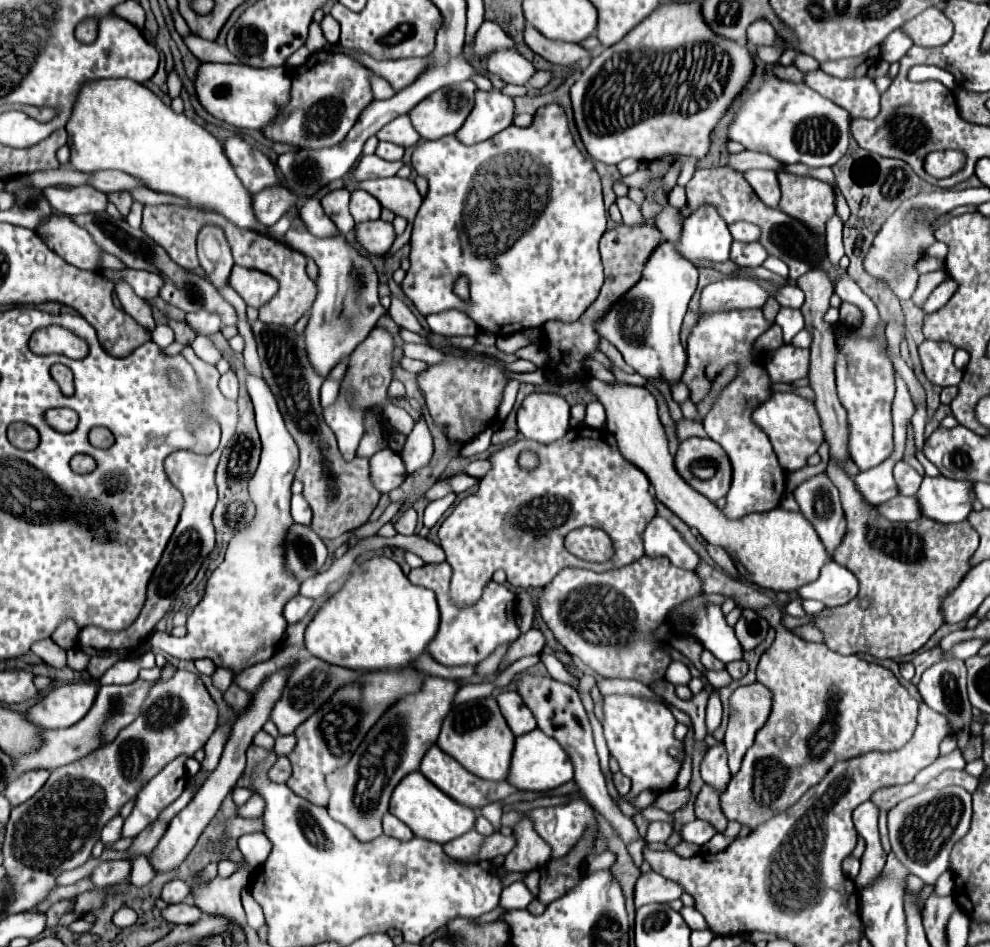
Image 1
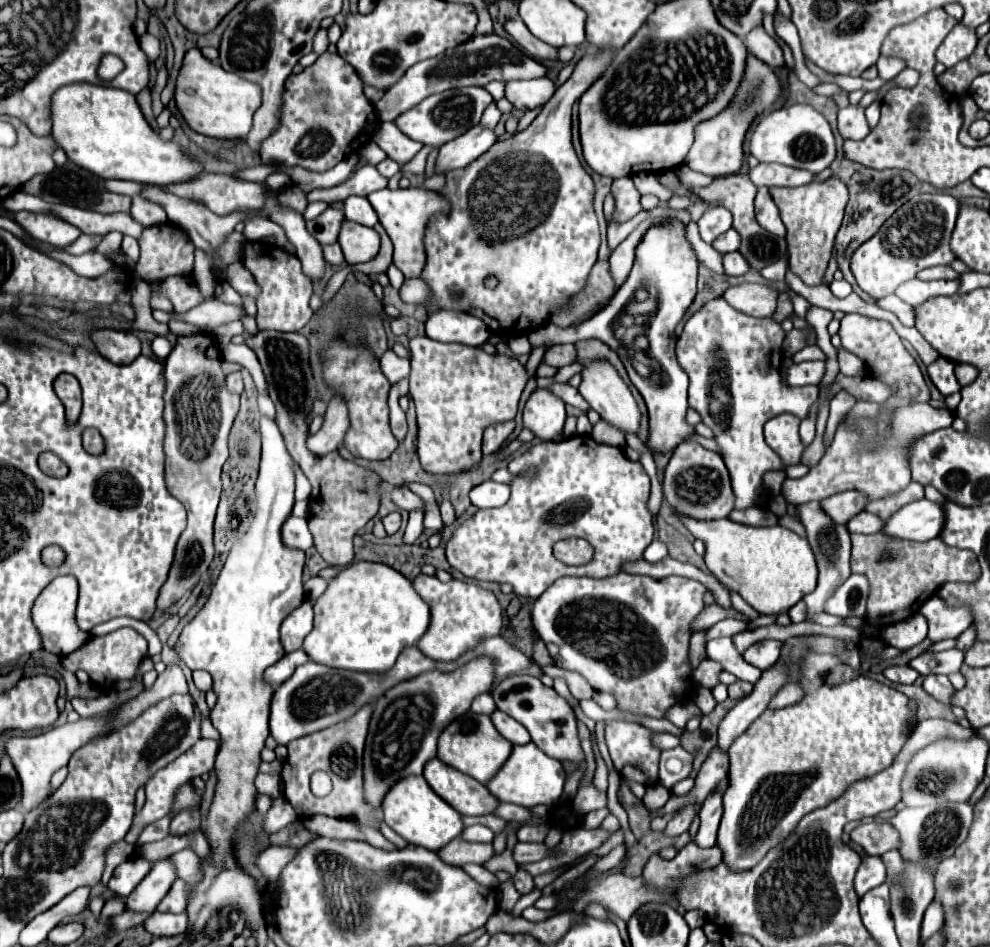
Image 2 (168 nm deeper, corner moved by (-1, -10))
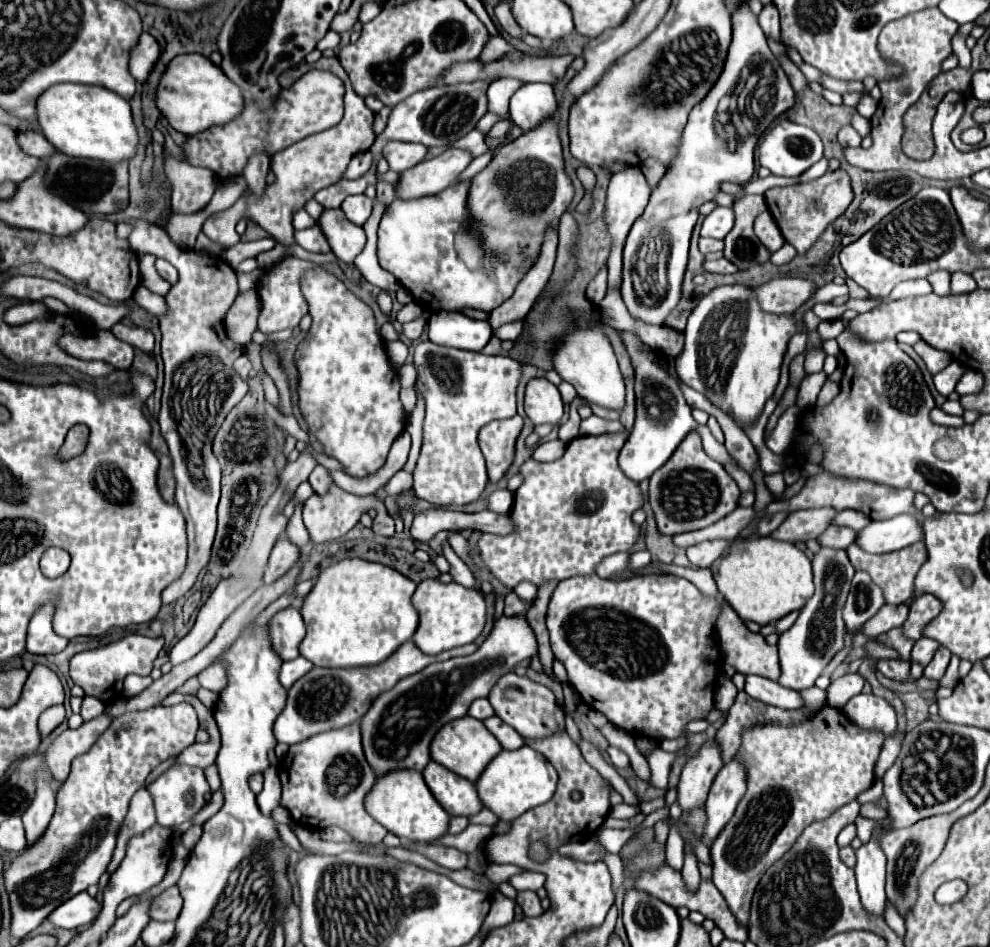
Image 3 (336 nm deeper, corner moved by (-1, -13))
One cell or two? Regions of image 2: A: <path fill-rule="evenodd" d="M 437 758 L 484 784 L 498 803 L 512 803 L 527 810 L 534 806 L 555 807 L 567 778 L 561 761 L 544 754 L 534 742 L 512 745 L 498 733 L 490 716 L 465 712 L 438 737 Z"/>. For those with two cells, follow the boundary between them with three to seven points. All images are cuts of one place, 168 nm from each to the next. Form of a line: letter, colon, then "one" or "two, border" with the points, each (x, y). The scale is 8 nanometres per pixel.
A: two, border (513, 745), (507, 760), (484, 784)

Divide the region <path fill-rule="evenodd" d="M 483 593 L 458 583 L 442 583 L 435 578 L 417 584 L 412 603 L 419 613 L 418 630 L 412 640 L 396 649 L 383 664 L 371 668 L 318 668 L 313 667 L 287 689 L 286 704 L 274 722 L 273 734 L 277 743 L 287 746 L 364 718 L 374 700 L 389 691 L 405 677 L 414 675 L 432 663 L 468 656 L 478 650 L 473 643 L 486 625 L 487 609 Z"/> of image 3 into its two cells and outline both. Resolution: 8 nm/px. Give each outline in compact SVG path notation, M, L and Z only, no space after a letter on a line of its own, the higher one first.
M435 578L417 584L412 603L419 613L418 630L412 640L425 655L438 655L444 651L473 643L486 625L487 609L483 593L458 583L442 583Z
M407 641L396 649L383 664L371 668L318 668L313 667L306 675L300 677L290 689L287 689L286 704L274 722L273 734L277 743L287 746L301 743L305 739L330 731L341 729L345 725L359 722L364 718L374 700L380 694L389 691L405 677L414 675L432 663L448 661L458 656L468 656L478 650L476 643L467 643L438 655L425 655L417 648L414 641Z

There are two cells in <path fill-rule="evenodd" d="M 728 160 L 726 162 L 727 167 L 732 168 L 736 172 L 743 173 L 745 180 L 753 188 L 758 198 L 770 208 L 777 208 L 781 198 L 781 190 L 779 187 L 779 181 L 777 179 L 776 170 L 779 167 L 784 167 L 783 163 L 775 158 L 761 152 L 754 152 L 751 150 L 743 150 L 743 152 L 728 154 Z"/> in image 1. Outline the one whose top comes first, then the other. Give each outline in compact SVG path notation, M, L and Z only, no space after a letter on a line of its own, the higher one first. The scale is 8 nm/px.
M743 150L743 152L728 154L726 162L727 167L732 168L736 172L747 172L753 169L765 169L776 171L779 167L784 167L783 163L775 158L761 152L751 150Z
M753 169L743 173L745 180L753 188L758 198L770 208L777 208L781 190L777 173L773 170Z

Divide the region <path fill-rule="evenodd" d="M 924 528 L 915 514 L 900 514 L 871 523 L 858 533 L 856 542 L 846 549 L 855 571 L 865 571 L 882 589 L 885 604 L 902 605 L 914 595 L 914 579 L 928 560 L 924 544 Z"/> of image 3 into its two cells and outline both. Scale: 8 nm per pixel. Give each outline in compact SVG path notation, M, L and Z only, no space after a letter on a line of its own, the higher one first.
M900 514L871 523L858 533L856 544L868 553L882 554L902 550L923 541L924 528L915 514Z
M924 540L910 545L902 550L882 554L868 553L855 542L846 549L850 563L855 571L865 571L872 578L872 582L882 589L885 604L902 605L914 595L914 579L920 568L928 560L928 551Z

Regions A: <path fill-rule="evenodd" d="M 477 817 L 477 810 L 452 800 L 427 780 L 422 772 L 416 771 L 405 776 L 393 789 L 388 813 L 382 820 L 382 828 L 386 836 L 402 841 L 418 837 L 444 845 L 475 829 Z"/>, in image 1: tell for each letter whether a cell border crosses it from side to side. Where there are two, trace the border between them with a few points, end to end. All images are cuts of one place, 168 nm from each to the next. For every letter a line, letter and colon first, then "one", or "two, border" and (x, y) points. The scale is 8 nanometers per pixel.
A: two, border (388, 813), (390, 812), (400, 819), (412, 831), (414, 836)

